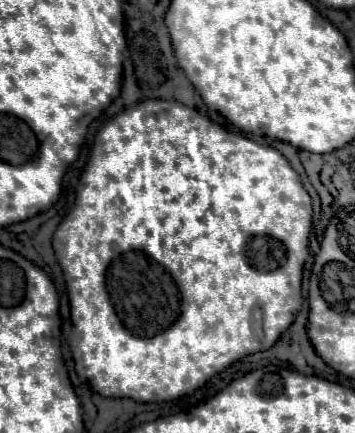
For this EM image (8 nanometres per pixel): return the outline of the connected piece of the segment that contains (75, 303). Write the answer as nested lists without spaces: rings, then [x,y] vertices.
[[[144,100],[114,116],[96,134],[92,154],[79,183],[72,212],[64,220],[57,212],[46,222],[56,224],[53,239],[50,236],[50,246],[56,258],[56,262],[52,262],[50,275],[56,278],[58,284],[64,282],[66,292],[66,300],[62,300],[58,292],[62,336],[71,349],[77,375],[83,382],[92,386],[94,392],[102,396],[126,396],[136,402],[176,400],[200,388],[206,380],[228,368],[232,362],[252,352],[268,350],[292,324],[294,314],[298,312],[298,302],[302,302],[300,282],[304,262],[308,258],[312,200],[304,190],[296,170],[276,148],[262,146],[242,134],[234,134],[222,128],[220,124],[212,122],[208,116],[198,114],[198,110],[188,108],[180,102]]]

